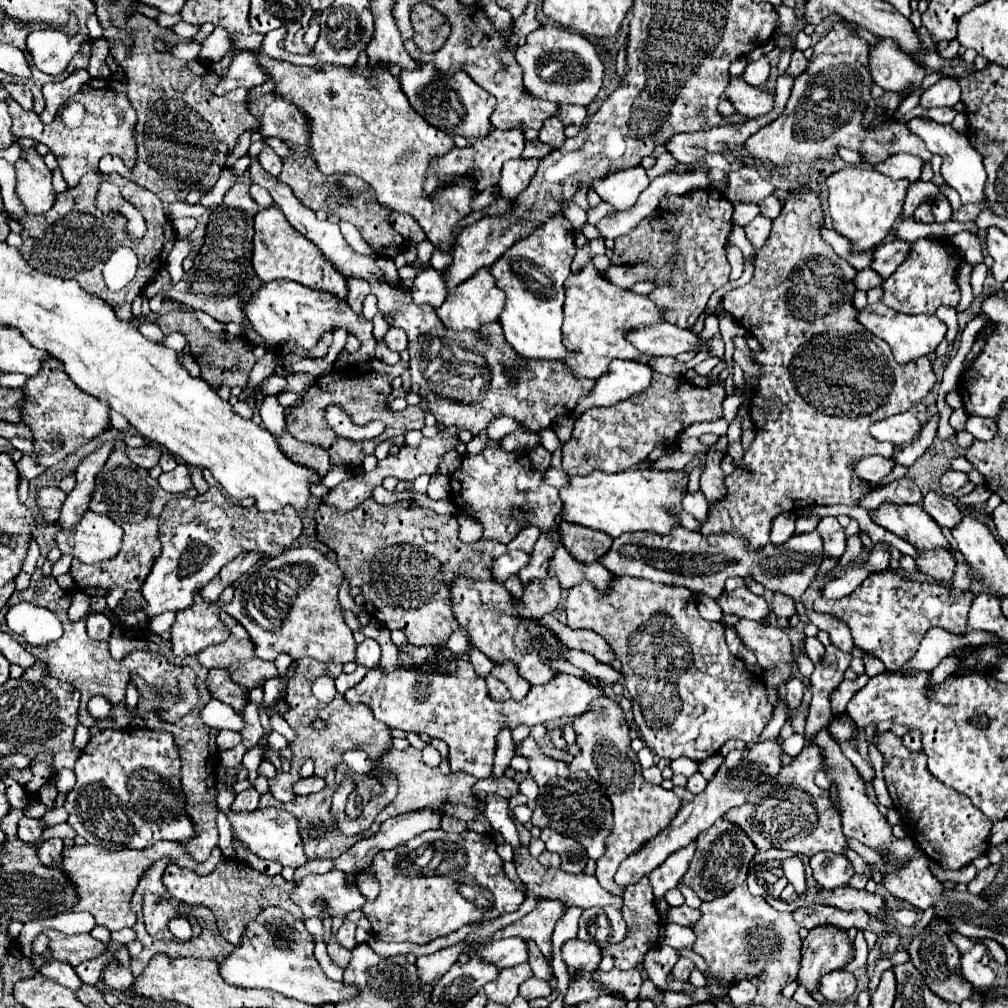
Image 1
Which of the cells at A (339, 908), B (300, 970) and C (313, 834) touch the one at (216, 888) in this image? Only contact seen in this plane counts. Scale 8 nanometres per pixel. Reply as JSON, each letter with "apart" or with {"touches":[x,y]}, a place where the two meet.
{"A":{"touches":[294,903]},"B":{"touches":[261,912]},"C":"apart"}

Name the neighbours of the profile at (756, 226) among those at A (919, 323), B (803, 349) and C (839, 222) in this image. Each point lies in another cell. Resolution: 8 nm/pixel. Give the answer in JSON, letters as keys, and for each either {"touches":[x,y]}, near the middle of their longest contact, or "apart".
{"A":"apart","B":{"touches":[768,237]},"C":"apart"}

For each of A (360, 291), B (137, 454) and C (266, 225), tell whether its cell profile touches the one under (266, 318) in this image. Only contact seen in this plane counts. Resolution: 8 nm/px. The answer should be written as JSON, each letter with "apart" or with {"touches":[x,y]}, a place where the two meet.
{"A":{"touches":[351,307]},"B":"apart","C":{"touches":[306,286]}}

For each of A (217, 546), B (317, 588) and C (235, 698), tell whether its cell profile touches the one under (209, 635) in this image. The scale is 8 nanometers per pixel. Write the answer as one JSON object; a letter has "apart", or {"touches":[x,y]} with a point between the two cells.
{"A":{"touches":[191,604]},"B":{"touches":[231,600]},"C":"apart"}

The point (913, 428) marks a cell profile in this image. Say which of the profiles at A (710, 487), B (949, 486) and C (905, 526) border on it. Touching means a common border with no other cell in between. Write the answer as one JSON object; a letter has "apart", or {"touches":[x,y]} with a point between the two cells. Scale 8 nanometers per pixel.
{"A":"apart","B":"apart","C":"apart"}

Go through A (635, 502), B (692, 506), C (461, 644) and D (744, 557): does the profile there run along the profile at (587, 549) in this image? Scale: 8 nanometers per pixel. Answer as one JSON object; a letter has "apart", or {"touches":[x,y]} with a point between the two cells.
{"A":{"touches":[590,527]},"B":"apart","C":"apart","D":{"touches":[607,550]}}

